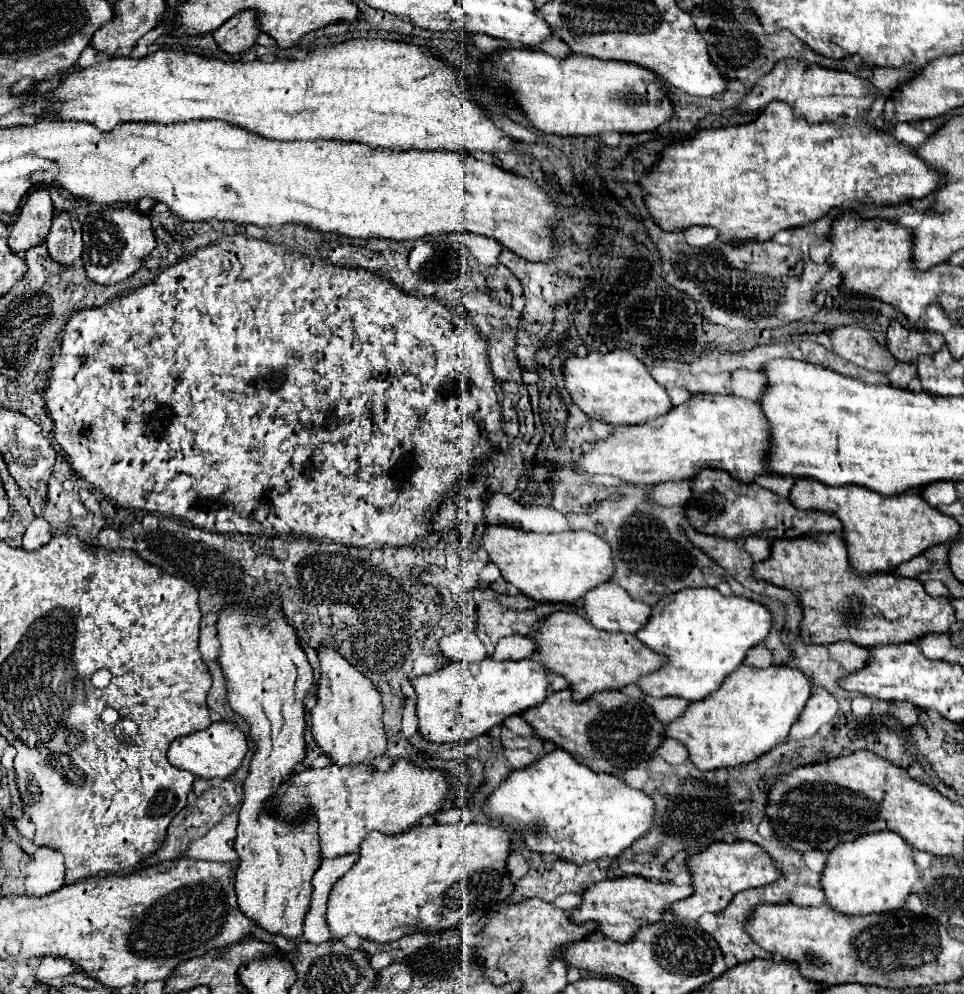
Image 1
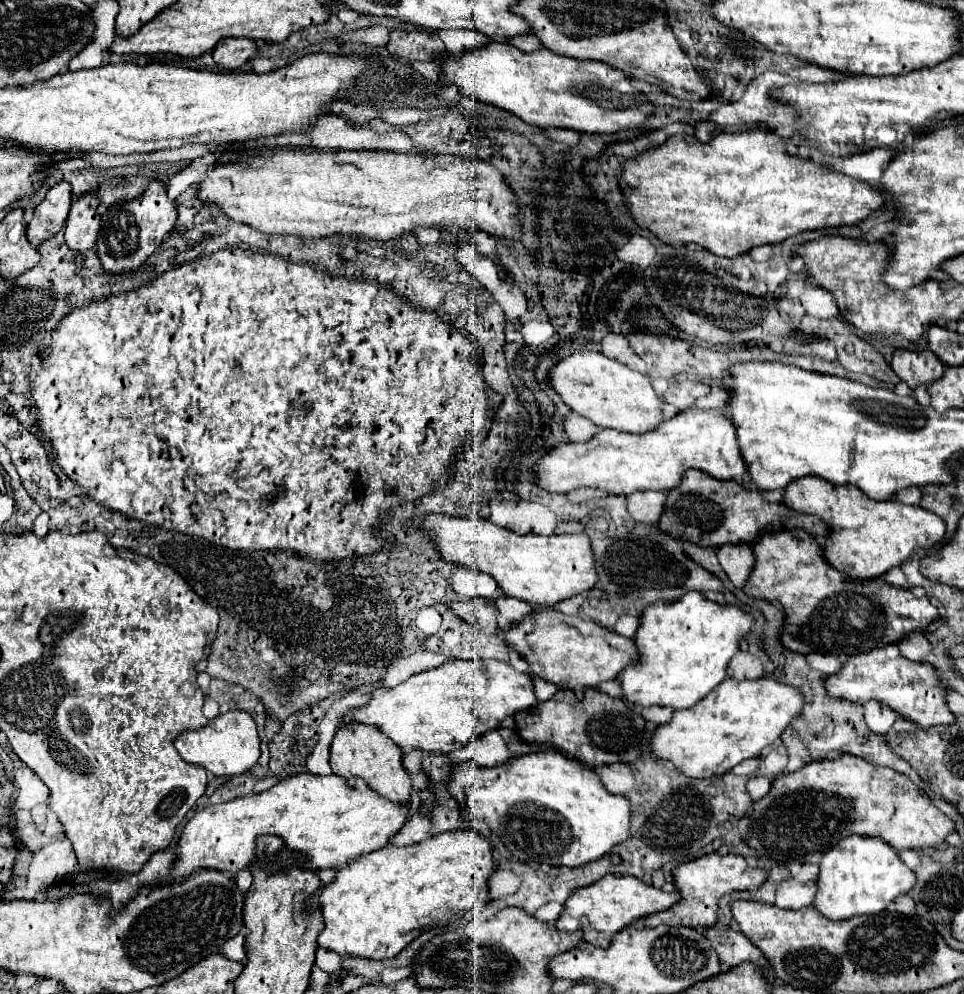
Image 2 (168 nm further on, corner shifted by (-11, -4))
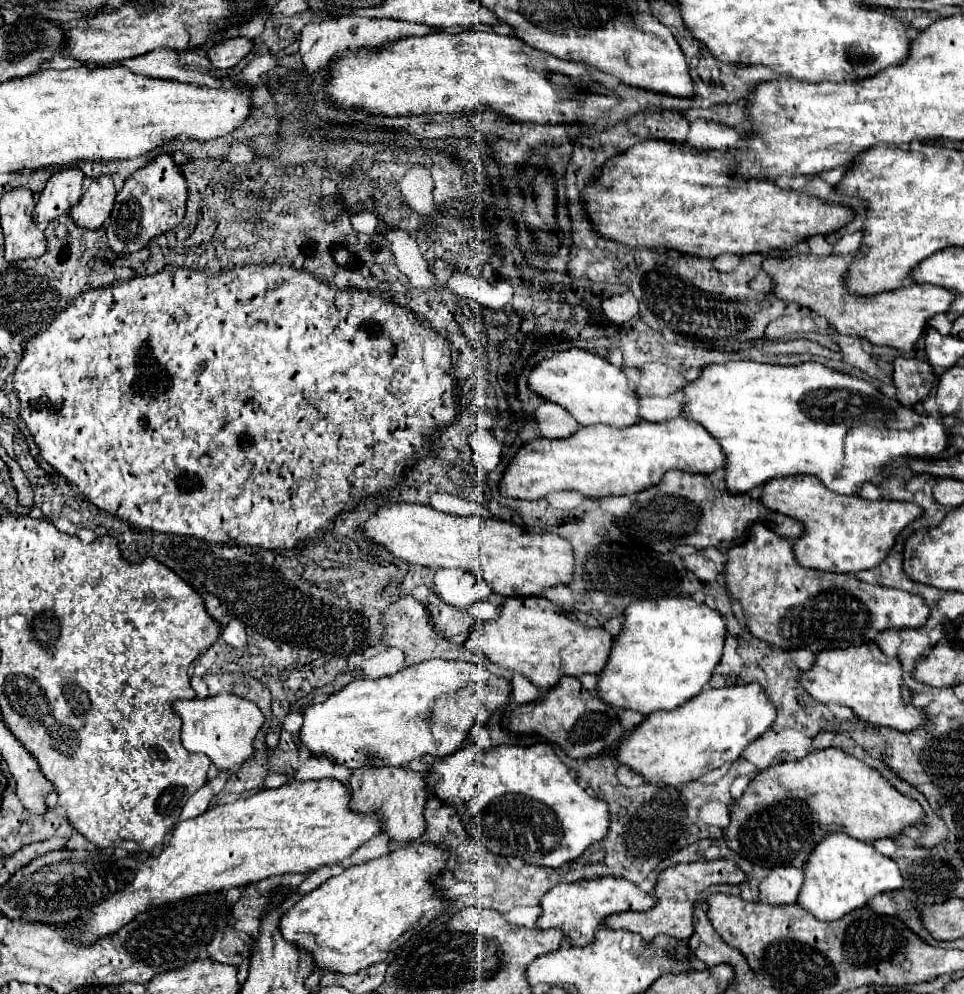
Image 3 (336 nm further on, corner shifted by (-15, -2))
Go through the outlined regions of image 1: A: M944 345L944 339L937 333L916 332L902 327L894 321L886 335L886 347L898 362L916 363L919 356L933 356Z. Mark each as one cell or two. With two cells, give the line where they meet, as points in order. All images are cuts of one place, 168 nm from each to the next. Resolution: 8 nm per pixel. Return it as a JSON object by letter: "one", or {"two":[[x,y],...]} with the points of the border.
{"A":"one"}

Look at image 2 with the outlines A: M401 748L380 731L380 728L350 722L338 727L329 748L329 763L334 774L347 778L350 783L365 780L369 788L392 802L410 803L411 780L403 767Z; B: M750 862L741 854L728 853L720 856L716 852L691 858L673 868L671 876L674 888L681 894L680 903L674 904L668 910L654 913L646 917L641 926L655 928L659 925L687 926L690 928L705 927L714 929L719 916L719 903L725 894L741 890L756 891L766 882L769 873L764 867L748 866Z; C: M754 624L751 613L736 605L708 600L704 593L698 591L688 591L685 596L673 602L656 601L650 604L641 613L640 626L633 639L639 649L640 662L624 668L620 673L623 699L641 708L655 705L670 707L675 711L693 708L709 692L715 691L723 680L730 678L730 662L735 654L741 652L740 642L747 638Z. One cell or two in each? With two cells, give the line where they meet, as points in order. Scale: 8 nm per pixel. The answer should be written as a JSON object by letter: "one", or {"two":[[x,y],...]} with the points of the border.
{"A":"one","B":"one","C":"one"}

